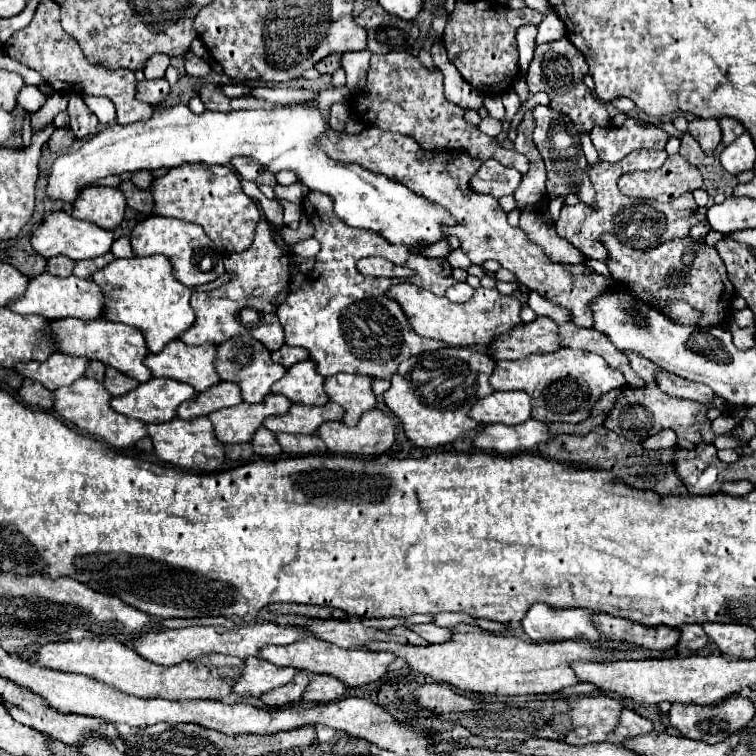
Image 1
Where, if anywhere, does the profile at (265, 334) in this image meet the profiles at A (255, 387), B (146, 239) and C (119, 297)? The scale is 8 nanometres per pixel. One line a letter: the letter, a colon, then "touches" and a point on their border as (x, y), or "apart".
A: touches (248, 336)
B: touches (223, 264)
C: touches (194, 316)

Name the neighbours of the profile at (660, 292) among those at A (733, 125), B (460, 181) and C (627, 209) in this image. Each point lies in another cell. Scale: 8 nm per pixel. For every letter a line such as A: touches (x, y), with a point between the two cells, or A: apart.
A: apart
B: touches (615, 280)
C: touches (630, 246)

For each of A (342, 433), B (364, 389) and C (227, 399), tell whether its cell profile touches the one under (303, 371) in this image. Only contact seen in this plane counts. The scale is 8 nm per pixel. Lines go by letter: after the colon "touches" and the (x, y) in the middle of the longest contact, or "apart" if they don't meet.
A: apart
B: touches (326, 391)
C: apart

